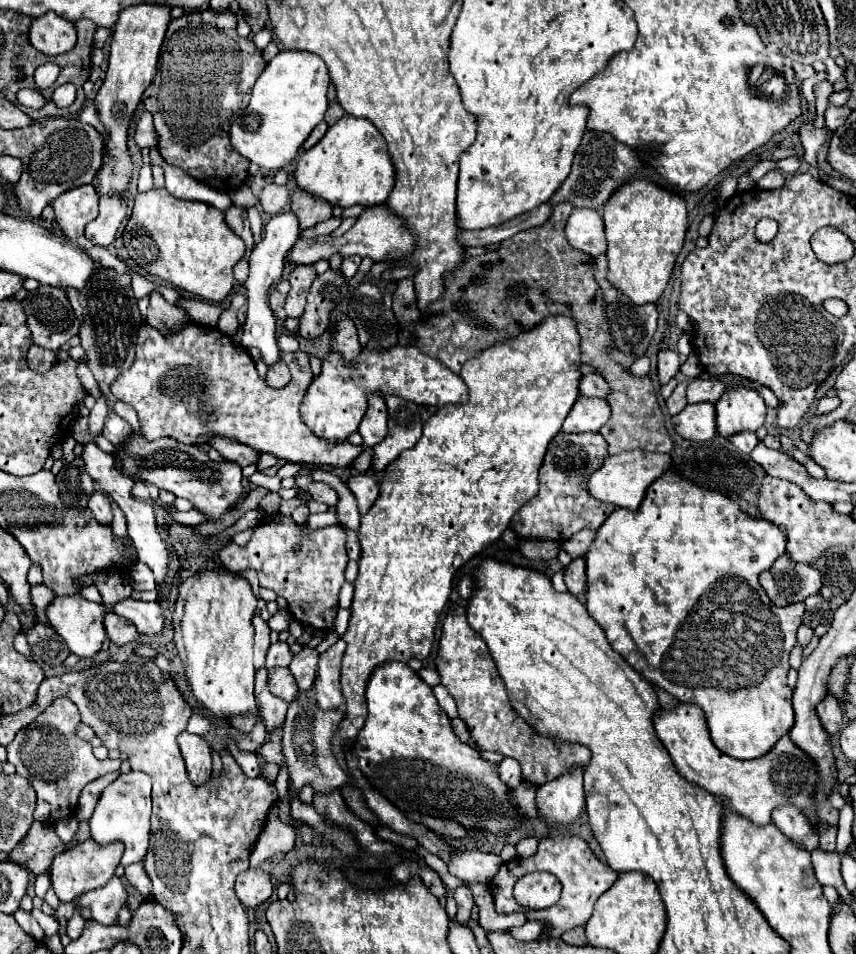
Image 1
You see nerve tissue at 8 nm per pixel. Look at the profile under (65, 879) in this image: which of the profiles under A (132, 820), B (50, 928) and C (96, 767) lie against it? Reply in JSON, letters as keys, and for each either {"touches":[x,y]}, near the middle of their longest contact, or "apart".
{"A":{"touches":[111,841]},"B":"apart","C":"apart"}

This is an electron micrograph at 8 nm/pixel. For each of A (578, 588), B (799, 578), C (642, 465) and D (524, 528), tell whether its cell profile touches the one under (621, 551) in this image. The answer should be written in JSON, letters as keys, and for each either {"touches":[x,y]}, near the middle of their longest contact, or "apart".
{"A":{"touches":[585,577]},"B":{"touches":[766,592]},"C":{"touches":[645,493]},"D":{"touches":[606,519]}}

